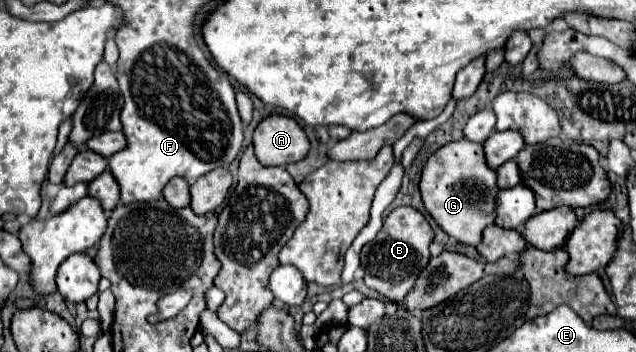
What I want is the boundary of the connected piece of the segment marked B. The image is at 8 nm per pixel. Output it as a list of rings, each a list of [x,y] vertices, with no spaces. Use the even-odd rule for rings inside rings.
[[[411,206],[395,208],[385,218],[383,228],[379,230],[375,242],[367,242],[361,250],[361,266],[365,270],[365,284],[387,298],[401,302],[405,294],[415,286],[417,274],[429,262],[431,242],[433,242],[433,228],[419,210]]]

